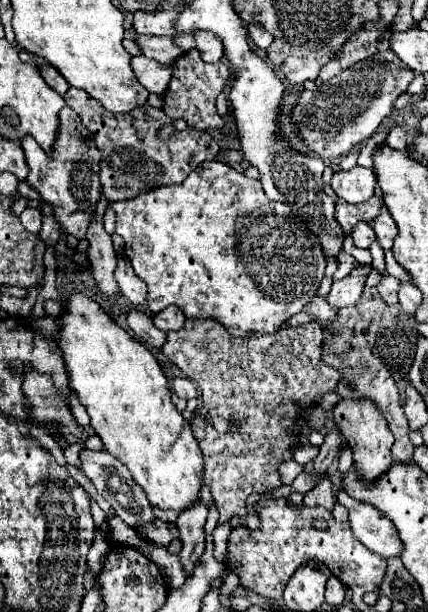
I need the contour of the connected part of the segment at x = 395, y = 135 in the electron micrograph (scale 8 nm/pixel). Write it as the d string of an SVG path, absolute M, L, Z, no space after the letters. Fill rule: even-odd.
M393 126L393 128L389 130L385 142L387 142L391 148L397 148L397 150L409 146L409 144L407 144L407 132L405 132L401 126Z

